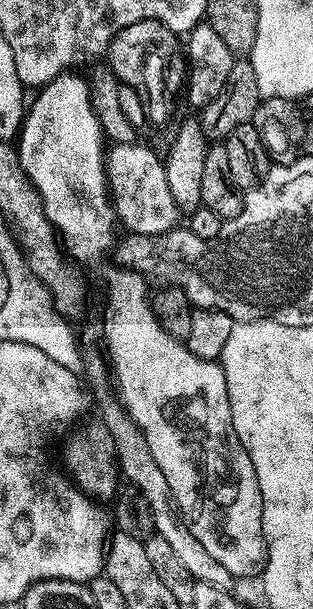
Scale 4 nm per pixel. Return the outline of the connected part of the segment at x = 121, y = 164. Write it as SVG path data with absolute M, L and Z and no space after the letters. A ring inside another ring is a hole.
M114 143L110 152L108 149L103 160L107 189L115 216L129 227L130 233L158 236L178 227L180 220L177 219L182 219L183 213L175 206L175 198L171 198L171 186L167 182L162 157L157 157L151 149L139 143Z

